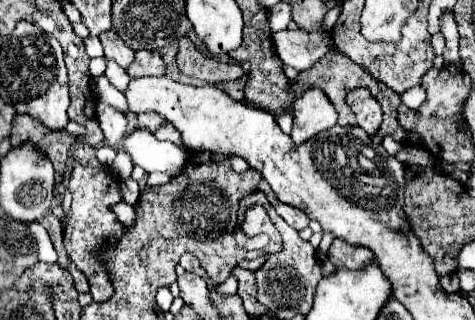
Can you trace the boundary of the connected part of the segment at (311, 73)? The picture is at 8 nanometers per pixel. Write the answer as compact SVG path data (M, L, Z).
M330 49L312 69L302 71L302 73L300 73L300 81L294 81L294 83L292 83L292 91L294 91L296 97L298 97L298 95L302 93L302 89L308 89L310 85L312 85L312 87L320 87L320 89L328 95L328 99L332 101L332 105L334 105L336 111L338 111L338 123L340 123L340 125L356 125L356 117L354 117L352 109L346 105L346 95L348 95L348 91L352 91L352 89L356 89L356 87L366 87L366 89L370 89L370 91L374 93L374 97L378 97L378 101L380 101L382 107L386 109L386 127L382 127L372 139L382 141L384 135L390 135L390 137L394 137L398 143L402 143L402 141L404 141L404 145L408 143L408 135L406 135L406 131L398 125L398 119L396 119L396 115L398 115L398 105L402 105L402 95L396 93L394 89L390 89L388 85L382 85L382 81L370 77L366 71L358 69L358 65L354 65L354 61L350 61L346 55L338 53L336 49Z

